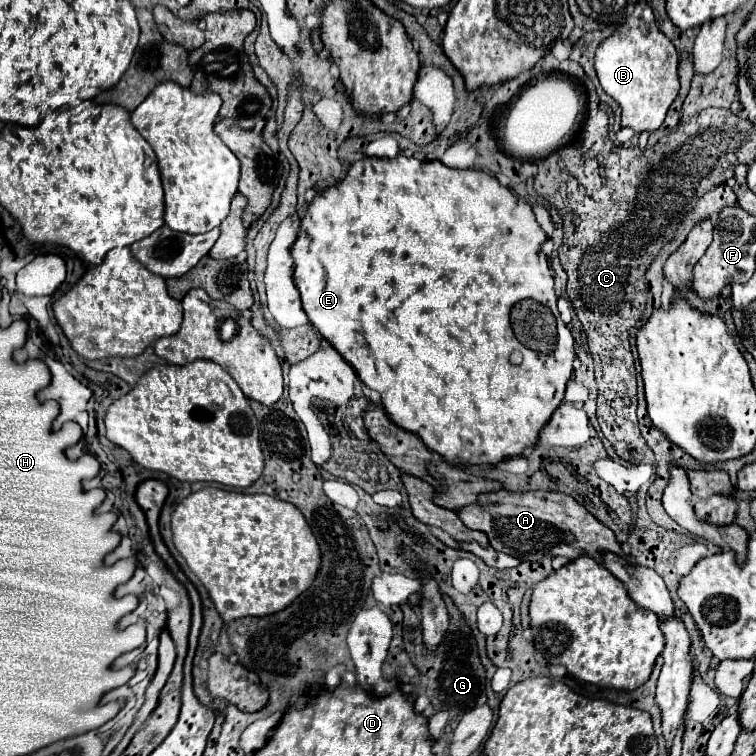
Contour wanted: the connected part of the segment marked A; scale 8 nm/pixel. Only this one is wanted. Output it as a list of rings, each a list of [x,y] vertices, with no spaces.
[[[506,489],[492,491],[478,497],[478,503],[466,505],[456,511],[468,529],[476,529],[488,535],[490,545],[496,551],[514,555],[522,561],[540,561],[544,557],[564,555],[570,561],[588,555],[602,563],[600,551],[614,551],[626,557],[614,537],[614,533],[592,517],[580,503],[560,491],[532,491],[512,493]]]

